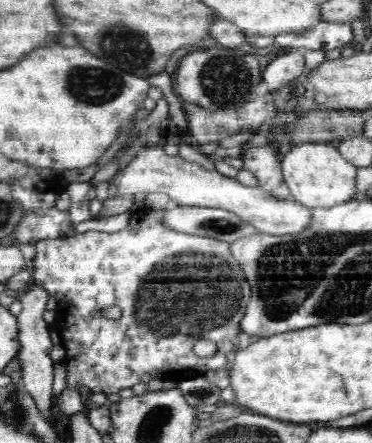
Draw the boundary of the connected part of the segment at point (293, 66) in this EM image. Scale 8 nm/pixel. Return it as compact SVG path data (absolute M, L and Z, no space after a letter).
M286 48L276 53L276 56L263 71L263 79L266 81L269 91L276 89L278 85L290 81L292 77L298 77L304 69L304 57L298 53L298 49Z

